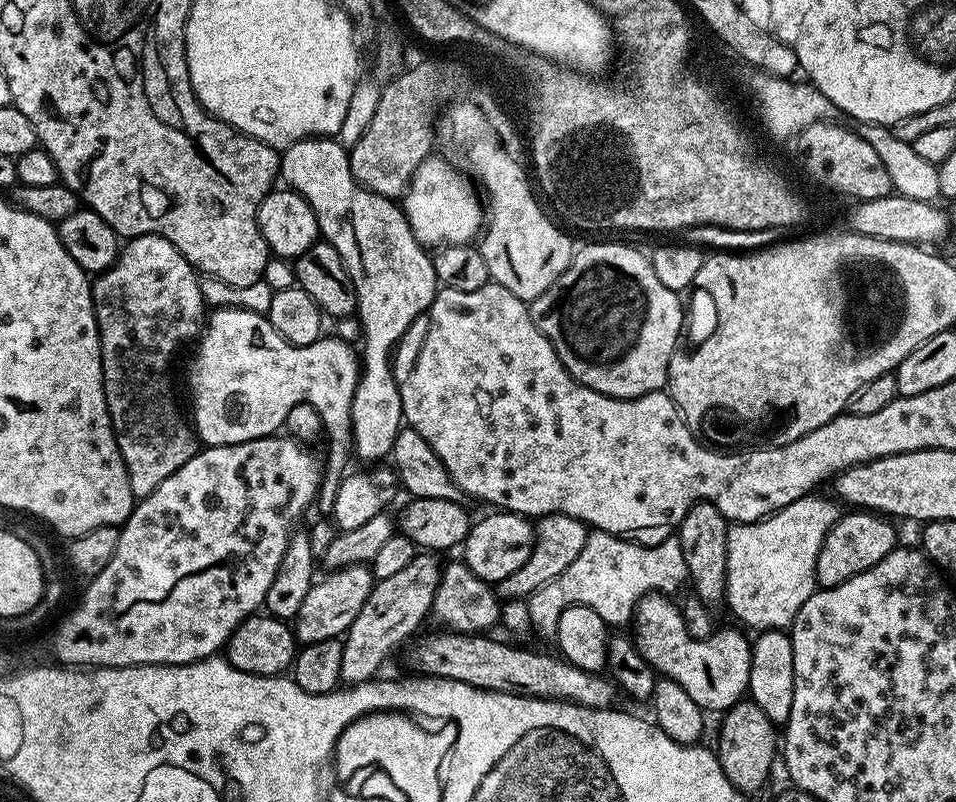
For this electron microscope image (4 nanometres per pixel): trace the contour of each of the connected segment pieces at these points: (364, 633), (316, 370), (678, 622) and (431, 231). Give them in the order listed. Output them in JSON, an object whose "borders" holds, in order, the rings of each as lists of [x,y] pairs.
{"borders":[[[[418,554],[399,574],[373,583],[370,598],[366,598],[362,610],[358,610],[358,618],[354,618],[343,641],[340,678],[345,685],[373,679],[379,673],[376,671],[387,662],[388,655],[421,631],[420,623],[427,621],[432,611],[442,571],[441,561],[435,559],[439,560],[432,554]]],[[[217,307],[211,315],[207,317],[206,325],[202,330],[202,339],[204,341],[200,344],[200,353],[196,356],[196,361],[193,362],[192,368],[196,371],[196,376],[200,379],[200,386],[196,390],[196,397],[193,398],[192,404],[196,407],[196,424],[194,423],[195,431],[198,433],[199,439],[205,445],[215,446],[218,444],[241,444],[242,442],[250,442],[257,440],[263,436],[270,436],[279,433],[281,429],[288,423],[288,415],[290,410],[294,410],[294,406],[299,404],[309,404],[314,406],[314,410],[318,410],[320,415],[320,422],[323,431],[326,433],[326,440],[328,436],[328,460],[326,456],[326,467],[322,472],[322,483],[318,493],[318,508],[320,504],[321,513],[331,513],[334,506],[334,498],[340,489],[340,482],[346,475],[344,467],[348,464],[348,459],[354,456],[354,429],[352,426],[352,399],[356,393],[356,387],[360,381],[360,370],[362,367],[361,357],[347,344],[344,340],[339,340],[336,336],[328,336],[328,334],[321,335],[320,339],[310,342],[306,346],[294,346],[290,342],[286,342],[286,338],[282,338],[282,334],[278,334],[278,330],[274,330],[274,326],[269,322],[267,315],[260,315],[251,312],[244,308],[234,307]]],[[[649,592],[636,603],[636,614],[634,617],[634,639],[636,649],[646,658],[651,668],[656,669],[661,677],[668,677],[678,685],[682,686],[686,694],[693,699],[697,706],[705,713],[718,712],[724,714],[735,704],[742,700],[747,693],[750,682],[750,658],[752,657],[752,646],[749,637],[742,633],[735,632],[732,628],[724,628],[713,631],[712,635],[704,640],[696,640],[687,632],[684,625],[684,618],[679,607],[671,604],[667,595],[658,592]]],[[[432,154],[422,161],[418,170],[414,170],[412,181],[404,191],[404,217],[408,219],[414,238],[425,249],[439,250],[450,244],[472,244],[481,235],[486,223],[486,208],[478,195],[477,185],[461,172]]]]}

